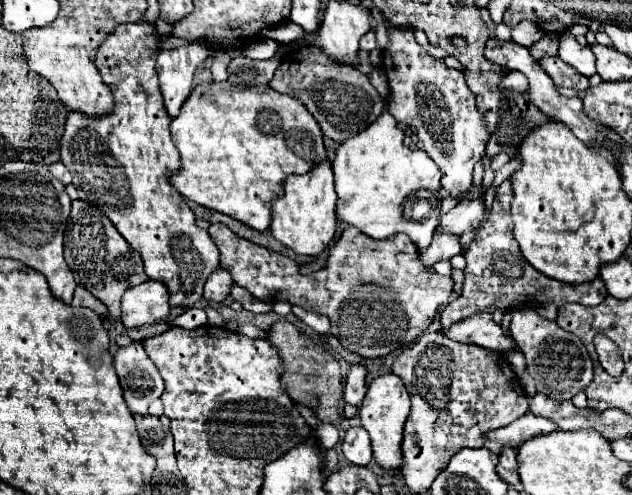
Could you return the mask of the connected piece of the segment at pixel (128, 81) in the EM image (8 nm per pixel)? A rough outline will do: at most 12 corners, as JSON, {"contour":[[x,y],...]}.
{"contour":[[122,24],[96,68],[114,114],[70,112],[60,154],[192,306],[220,250],[170,186],[180,158],[156,28]]}

